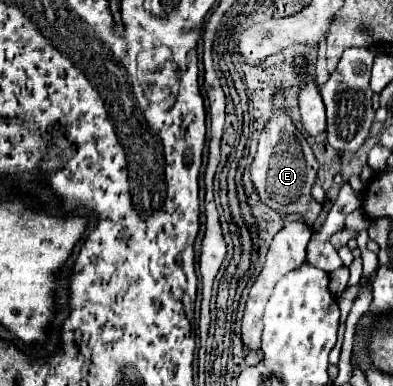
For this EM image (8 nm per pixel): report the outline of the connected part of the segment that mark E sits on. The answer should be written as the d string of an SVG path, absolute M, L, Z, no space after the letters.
M276 92L272 102L274 102L272 116L270 116L268 124L264 126L264 130L260 134L258 152L256 152L254 162L250 166L252 182L254 182L254 188L258 190L260 198L268 206L278 208L284 216L292 214L292 212L298 212L304 218L304 222L312 226L316 216L320 214L320 208L322 208L310 194L310 188L316 180L318 162L314 158L312 148L306 144L304 134L296 128L292 118L286 114L286 96L284 96L284 92Z

